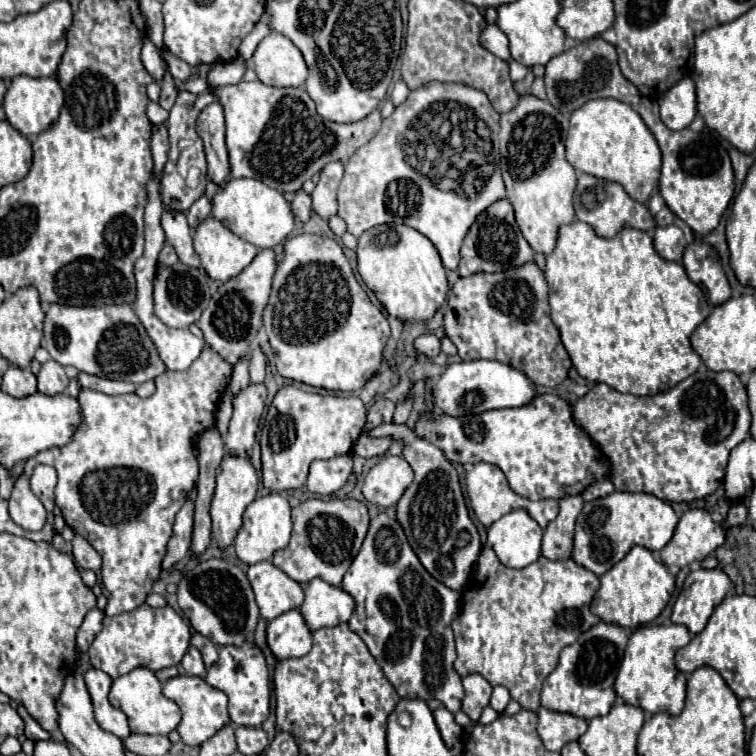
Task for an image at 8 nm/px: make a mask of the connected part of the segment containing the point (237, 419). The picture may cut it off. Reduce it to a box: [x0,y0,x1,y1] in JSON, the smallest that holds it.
[225,384,267,456]

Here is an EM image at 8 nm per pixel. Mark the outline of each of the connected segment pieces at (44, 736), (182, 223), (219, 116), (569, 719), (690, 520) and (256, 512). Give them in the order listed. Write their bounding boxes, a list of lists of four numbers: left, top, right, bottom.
[[17,706,53,742],[161,212,199,268],[197,102,231,186],[537,708,587,752],[659,508,725,568],[235,494,291,564]]

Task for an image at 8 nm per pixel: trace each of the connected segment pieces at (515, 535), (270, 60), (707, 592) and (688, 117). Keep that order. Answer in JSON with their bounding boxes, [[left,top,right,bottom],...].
[[487,510,543,568],[253,34,307,86],[671,568,731,634],[659,78,697,130]]

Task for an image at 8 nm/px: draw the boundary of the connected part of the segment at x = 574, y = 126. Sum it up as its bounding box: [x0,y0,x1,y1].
[565,98,661,204]

